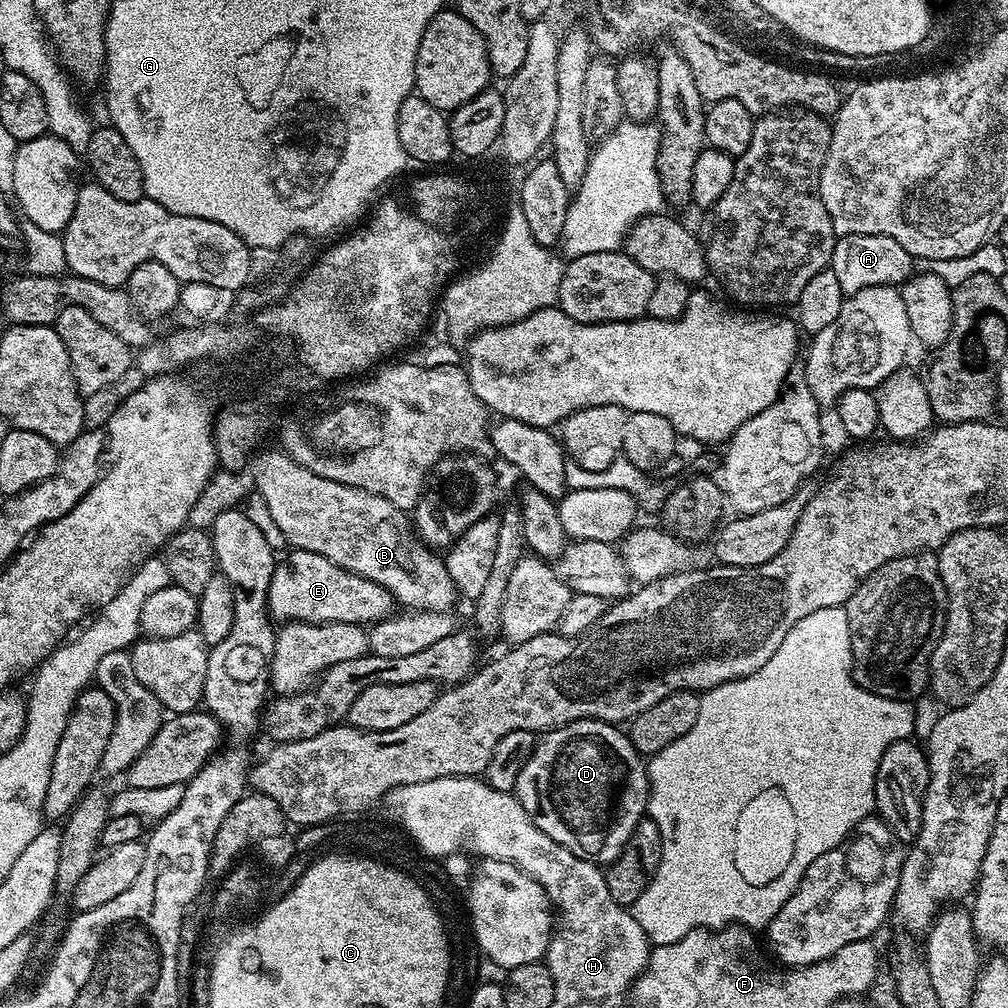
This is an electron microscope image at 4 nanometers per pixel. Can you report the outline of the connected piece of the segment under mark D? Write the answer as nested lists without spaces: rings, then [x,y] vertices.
[[[575,720],[557,728],[551,728],[549,732],[543,733],[537,739],[526,766],[522,766],[522,770],[518,774],[518,782],[514,789],[514,795],[522,806],[522,810],[526,810],[526,814],[530,814],[534,826],[538,826],[538,830],[542,830],[542,834],[546,834],[546,838],[554,838],[554,842],[558,842],[558,846],[566,846],[566,850],[570,850],[578,858],[588,860],[597,866],[607,866],[616,861],[618,854],[622,854],[630,834],[634,832],[638,822],[645,819],[648,811],[648,769],[645,761],[641,759],[635,746],[632,745],[631,739],[625,733],[623,736],[620,731],[621,729],[617,725],[608,724],[605,720]]]

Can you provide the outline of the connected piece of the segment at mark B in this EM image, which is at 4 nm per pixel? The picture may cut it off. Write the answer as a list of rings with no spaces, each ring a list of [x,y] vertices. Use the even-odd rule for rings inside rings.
[[[283,450],[262,453],[260,461],[254,466],[254,473],[255,491],[266,498],[270,515],[274,517],[278,530],[282,530],[285,541],[292,544],[293,549],[301,548],[314,554],[322,554],[322,558],[330,558],[330,562],[334,562],[342,570],[350,570],[362,578],[378,582],[378,586],[388,591],[397,605],[404,604],[400,606],[405,609],[422,612],[452,612],[455,609],[458,593],[444,561],[414,535],[413,521],[405,509],[394,506],[394,502],[378,494],[370,494],[361,488],[346,486],[342,482],[334,482],[330,478],[314,474],[314,470],[290,459]]]

